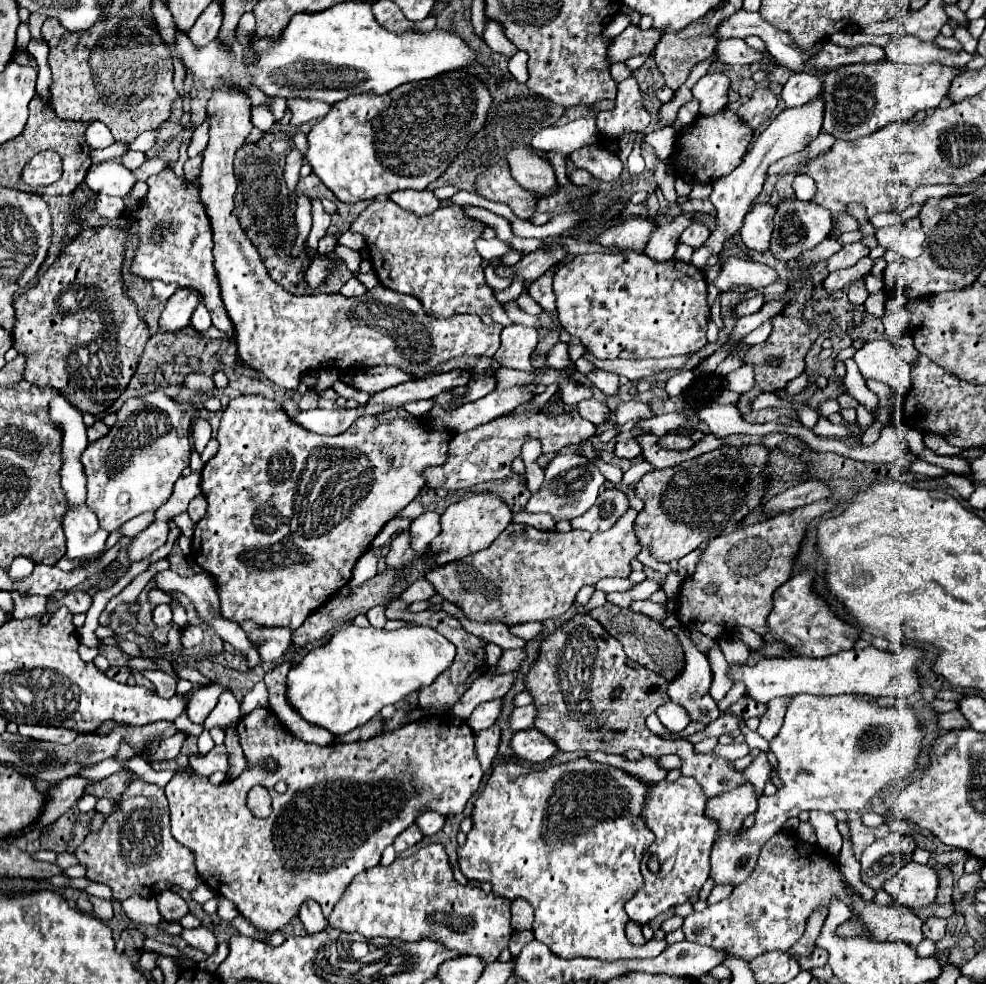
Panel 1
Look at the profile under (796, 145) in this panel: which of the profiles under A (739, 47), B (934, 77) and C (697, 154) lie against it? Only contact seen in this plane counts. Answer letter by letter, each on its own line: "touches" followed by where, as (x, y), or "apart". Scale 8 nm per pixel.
A: apart
B: touches (824, 110)
C: touches (731, 171)

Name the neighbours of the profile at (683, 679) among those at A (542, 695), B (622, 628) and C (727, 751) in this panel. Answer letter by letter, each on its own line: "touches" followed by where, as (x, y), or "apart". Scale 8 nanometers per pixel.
A: touches (667, 692)
B: touches (682, 653)
C: apart

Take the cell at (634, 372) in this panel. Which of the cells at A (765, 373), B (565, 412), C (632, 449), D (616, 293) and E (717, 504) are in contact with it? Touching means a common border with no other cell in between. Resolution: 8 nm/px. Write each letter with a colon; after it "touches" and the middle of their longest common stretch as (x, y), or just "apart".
A: apart
B: apart
C: apart
D: touches (633, 358)
E: apart

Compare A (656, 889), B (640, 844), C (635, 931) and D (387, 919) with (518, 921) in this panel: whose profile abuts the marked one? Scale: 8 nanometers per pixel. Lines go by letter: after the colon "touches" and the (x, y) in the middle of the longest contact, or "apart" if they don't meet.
A: apart
B: touches (531, 907)
C: apart
D: touches (511, 916)

